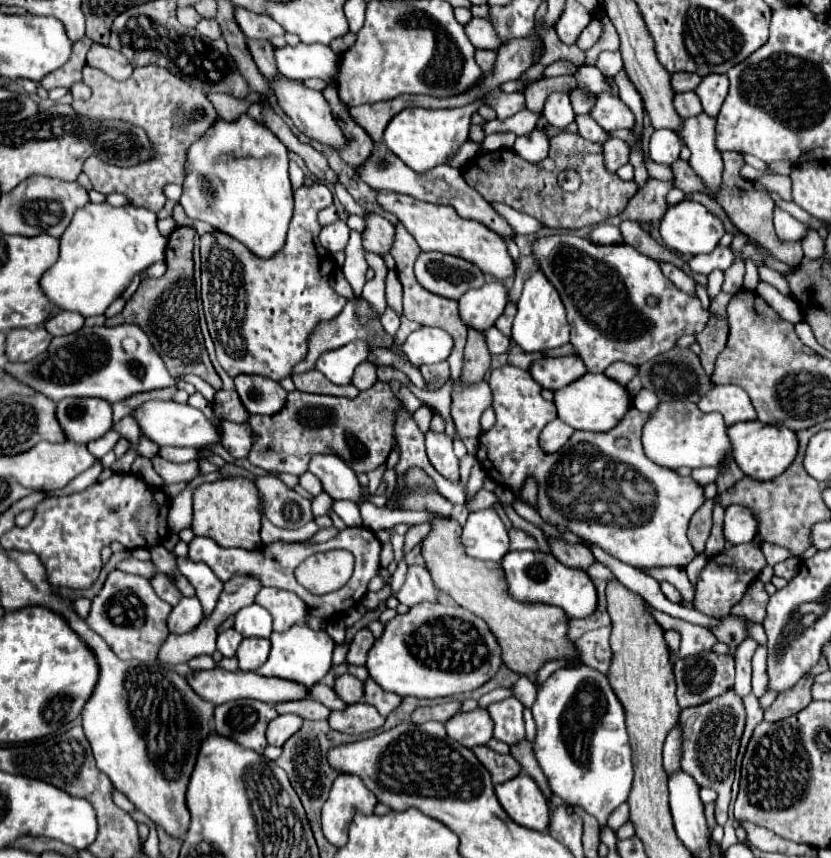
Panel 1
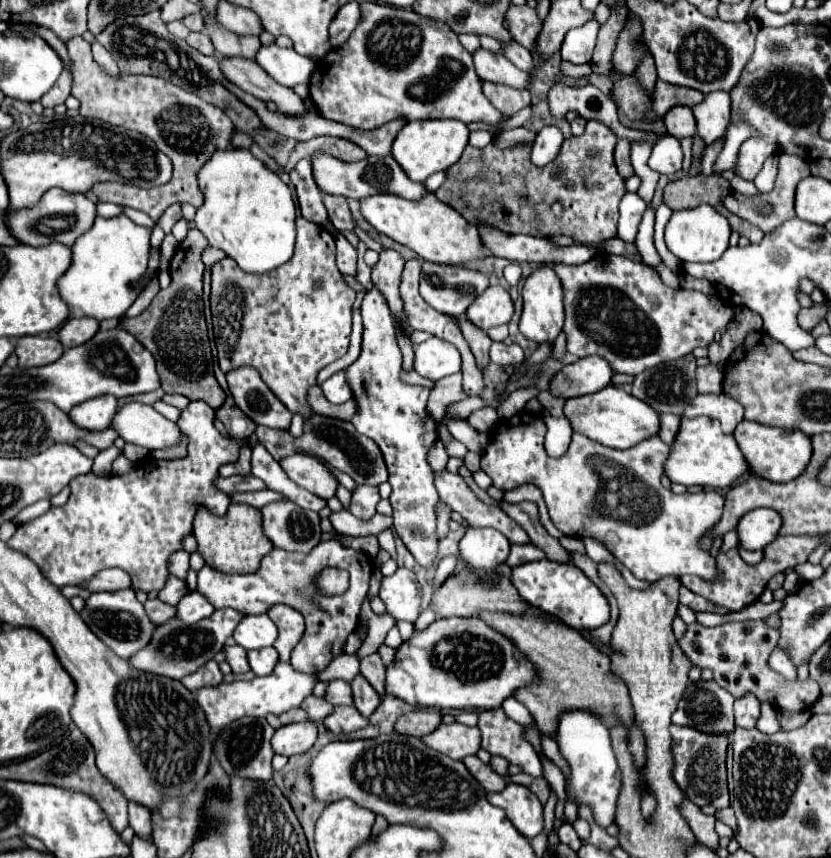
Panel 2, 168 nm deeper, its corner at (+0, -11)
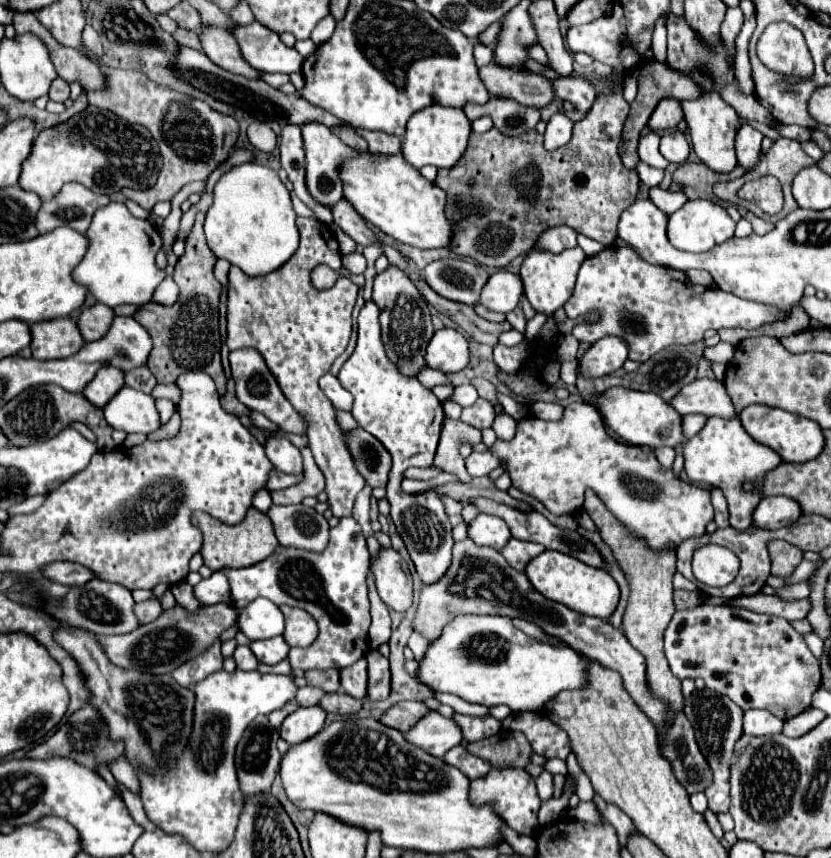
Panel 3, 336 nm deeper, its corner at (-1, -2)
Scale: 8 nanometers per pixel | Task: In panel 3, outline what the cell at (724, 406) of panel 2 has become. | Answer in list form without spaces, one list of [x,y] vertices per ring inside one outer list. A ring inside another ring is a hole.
[[[693,380],[677,392],[669,402],[679,414],[707,414],[719,418],[733,418],[735,408],[731,408],[731,398],[727,396],[719,380]]]

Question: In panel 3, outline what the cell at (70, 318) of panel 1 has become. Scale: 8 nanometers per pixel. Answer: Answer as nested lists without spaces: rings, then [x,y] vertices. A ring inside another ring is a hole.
[[[95,304],[91,308],[85,308],[77,320],[77,326],[83,334],[83,338],[87,342],[99,340],[107,334],[107,330],[111,328],[111,322],[115,318],[115,312],[109,306],[103,304]]]

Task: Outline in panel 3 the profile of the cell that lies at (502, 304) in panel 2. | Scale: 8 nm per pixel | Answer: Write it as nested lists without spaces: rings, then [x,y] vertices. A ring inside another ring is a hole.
[[[497,270],[491,274],[487,286],[481,292],[481,304],[495,312],[511,312],[523,296],[523,282],[509,270]]]

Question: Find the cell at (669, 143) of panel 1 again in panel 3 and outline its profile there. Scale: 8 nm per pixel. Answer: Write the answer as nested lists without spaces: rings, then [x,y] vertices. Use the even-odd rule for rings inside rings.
[[[671,130],[661,136],[661,154],[675,164],[683,164],[689,156],[689,144],[683,132]]]

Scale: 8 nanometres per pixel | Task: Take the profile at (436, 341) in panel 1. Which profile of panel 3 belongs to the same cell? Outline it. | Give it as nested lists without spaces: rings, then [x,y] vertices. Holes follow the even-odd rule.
[[[441,328],[433,334],[425,360],[429,368],[441,370],[445,374],[459,372],[469,364],[469,342],[459,330]]]

